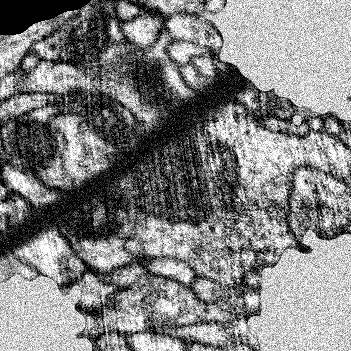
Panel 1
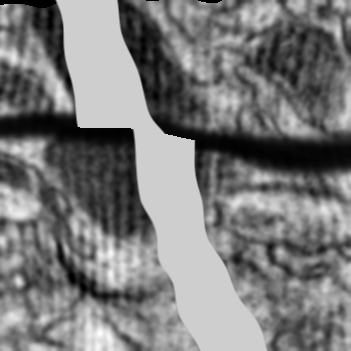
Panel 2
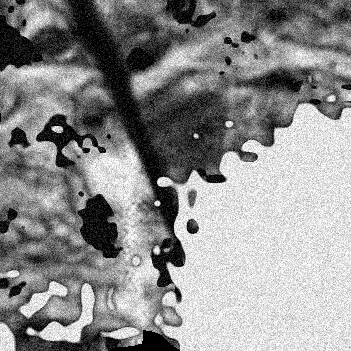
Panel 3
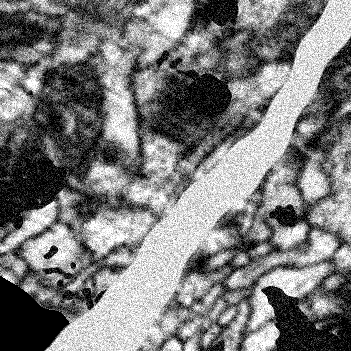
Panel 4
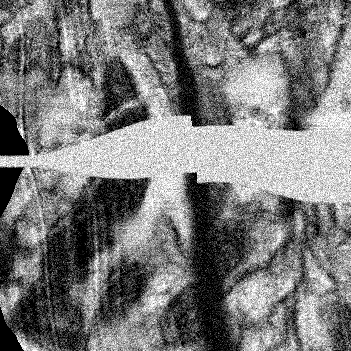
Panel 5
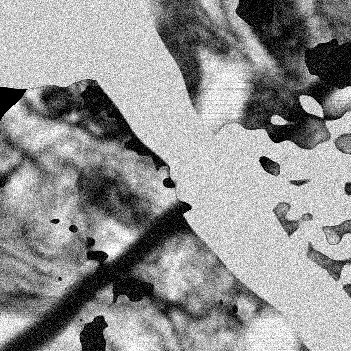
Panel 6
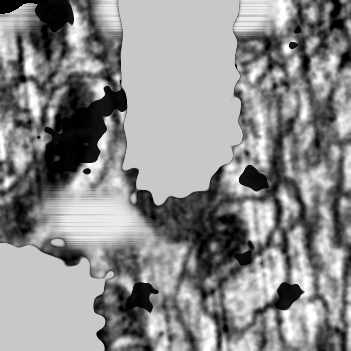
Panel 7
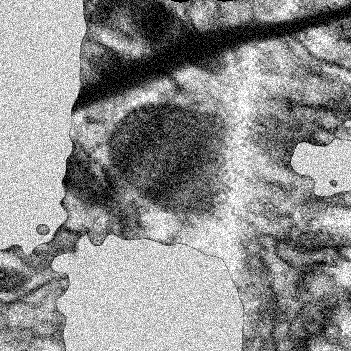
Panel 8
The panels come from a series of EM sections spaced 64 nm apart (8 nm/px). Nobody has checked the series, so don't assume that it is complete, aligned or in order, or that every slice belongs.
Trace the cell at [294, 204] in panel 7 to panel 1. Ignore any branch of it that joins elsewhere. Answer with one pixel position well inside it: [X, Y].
[127, 277]

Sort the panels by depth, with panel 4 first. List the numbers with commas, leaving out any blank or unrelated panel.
4, 3, 6, 2, 8, 5, 7, 1

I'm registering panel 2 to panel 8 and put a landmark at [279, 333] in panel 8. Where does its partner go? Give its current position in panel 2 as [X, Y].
[282, 343]

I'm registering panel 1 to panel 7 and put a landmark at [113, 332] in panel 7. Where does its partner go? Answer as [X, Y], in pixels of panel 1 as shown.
[8, 149]

